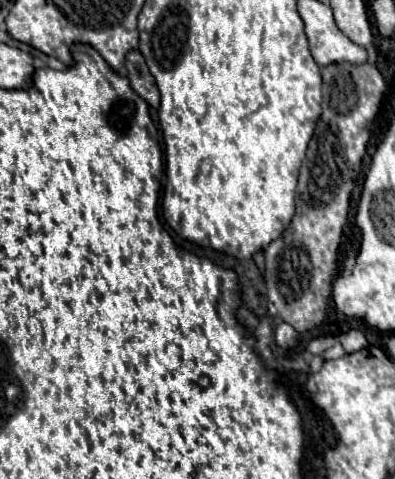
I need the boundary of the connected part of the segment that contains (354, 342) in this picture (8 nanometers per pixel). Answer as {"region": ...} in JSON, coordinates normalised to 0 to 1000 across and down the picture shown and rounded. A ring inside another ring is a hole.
{"region":[[[889,687],[889,691],[863,699],[863,720],[878,737],[899,737],[899,733],[929,724],[929,708],[909,687]]]}

